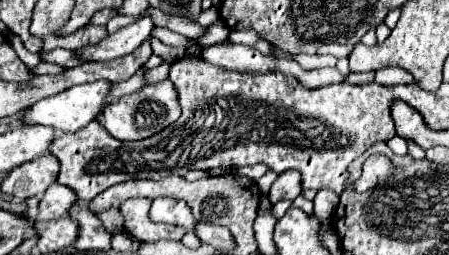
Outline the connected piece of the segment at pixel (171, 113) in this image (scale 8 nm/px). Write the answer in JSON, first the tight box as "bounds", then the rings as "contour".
{"bounds":[103,80,181,142],"contour":[[[163,80],[159,84],[145,86],[129,96],[123,96],[119,102],[109,104],[103,110],[103,126],[105,130],[121,140],[121,142],[135,142],[135,140],[145,140],[149,136],[155,136],[169,124],[173,124],[181,116],[181,106],[177,100],[177,92],[169,80]]]}

